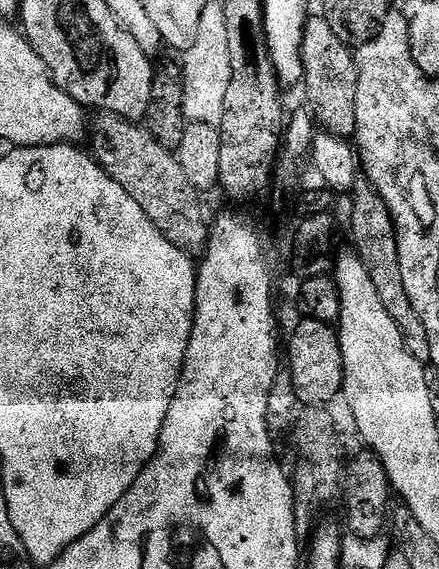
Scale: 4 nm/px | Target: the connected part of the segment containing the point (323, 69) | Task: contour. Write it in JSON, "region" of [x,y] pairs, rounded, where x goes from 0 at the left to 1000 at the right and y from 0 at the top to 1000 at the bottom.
{"region":[[[736,30],[704,32],[692,47],[692,65],[688,69],[688,107],[692,109],[692,137],[688,153],[702,158],[702,181],[708,200],[718,214],[731,225],[770,241],[800,246],[811,236],[811,214],[815,213],[815,114],[804,84],[790,83],[772,69],[761,51],[752,51],[752,37]]]}

